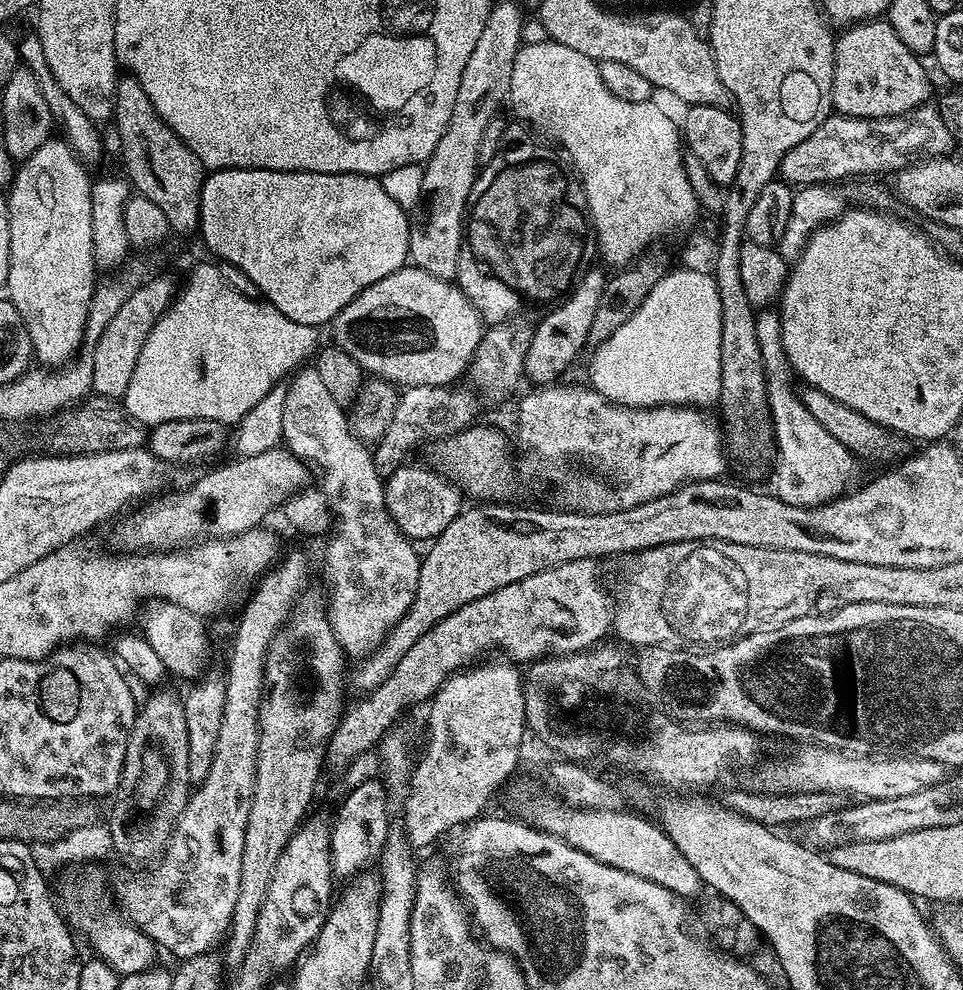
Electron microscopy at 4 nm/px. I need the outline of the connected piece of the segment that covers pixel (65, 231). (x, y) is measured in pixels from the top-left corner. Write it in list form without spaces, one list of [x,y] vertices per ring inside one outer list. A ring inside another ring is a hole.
[[[49,138],[30,158],[15,169],[6,192],[10,222],[10,262],[7,299],[18,310],[30,334],[35,359],[44,366],[65,363],[84,340],[84,327],[90,310],[90,298],[96,289],[98,269],[92,253],[90,230],[90,190],[92,180],[82,160],[63,139]]]

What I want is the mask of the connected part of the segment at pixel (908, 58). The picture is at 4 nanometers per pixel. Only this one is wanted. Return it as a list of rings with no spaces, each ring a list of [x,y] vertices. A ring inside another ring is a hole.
[[[869,18],[843,31],[835,37],[832,71],[832,106],[839,115],[873,120],[901,116],[920,104],[929,103],[932,88],[928,85],[927,70],[920,65],[921,57],[902,46],[887,19]]]

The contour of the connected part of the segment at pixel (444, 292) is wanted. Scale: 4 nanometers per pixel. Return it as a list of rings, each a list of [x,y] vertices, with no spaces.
[[[415,266],[400,268],[382,278],[382,282],[374,282],[374,286],[362,290],[362,294],[353,298],[336,315],[331,325],[336,335],[335,347],[346,350],[346,354],[350,354],[350,358],[354,358],[365,373],[407,387],[451,385],[459,381],[456,379],[469,371],[478,342],[484,337],[485,327],[480,312],[459,286],[451,280],[434,278],[434,274],[426,274],[426,270]]]

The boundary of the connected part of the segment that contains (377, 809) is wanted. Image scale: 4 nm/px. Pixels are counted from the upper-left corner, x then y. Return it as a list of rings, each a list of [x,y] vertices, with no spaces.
[[[379,779],[367,780],[349,796],[339,801],[336,821],[331,821],[328,849],[332,857],[332,870],[337,877],[352,876],[363,868],[373,867],[388,837],[388,803],[386,789]]]

